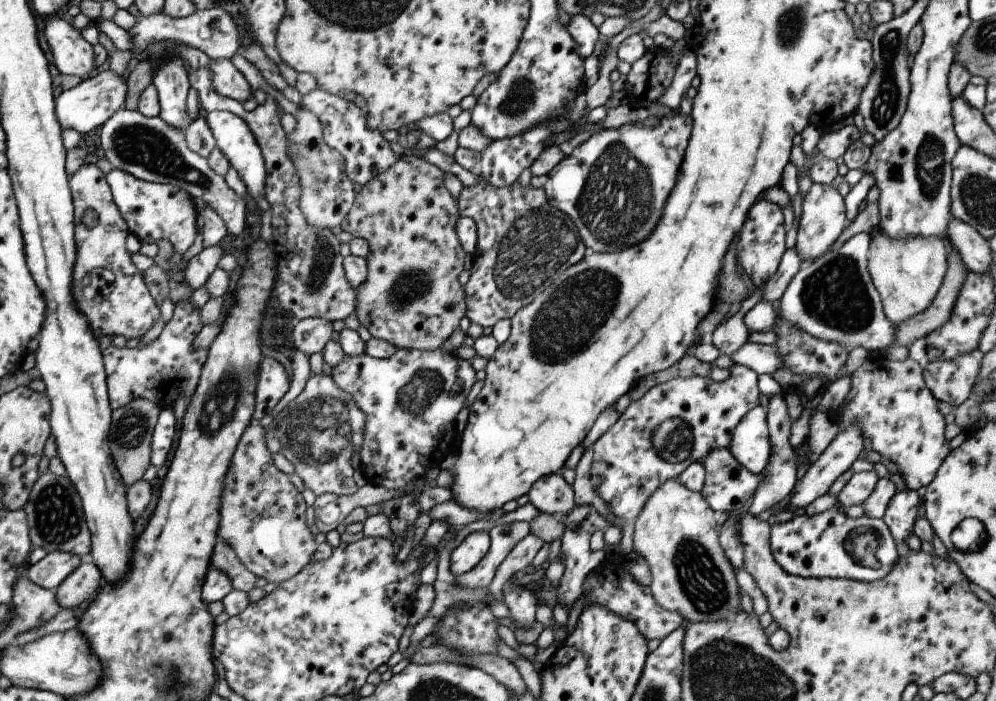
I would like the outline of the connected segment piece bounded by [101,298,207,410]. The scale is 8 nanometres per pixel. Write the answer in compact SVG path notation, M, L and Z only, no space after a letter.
M187 300L175 304L173 314L165 319L161 334L149 344L137 348L117 348L112 343L101 351L109 407L121 408L135 398L171 406L179 394L186 399L193 396L201 368L207 358L207 348L193 350L193 338L203 324L199 308L193 308Z

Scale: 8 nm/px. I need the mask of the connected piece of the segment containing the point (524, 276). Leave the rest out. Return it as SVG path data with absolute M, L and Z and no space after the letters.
M479 177L473 186L462 186L461 192L459 192L459 196L457 196L456 204L460 217L470 217L476 225L476 248L472 254L473 262L469 270L469 280L467 280L467 283L463 286L466 301L466 312L464 316L469 319L470 323L477 324L481 329L493 327L498 320L511 319L517 313L517 310L520 310L524 305L531 302L534 296L537 295L547 283L553 281L556 276L567 267L579 262L588 252L583 242L581 242L581 238L579 238L573 222L567 217L567 214L564 214L561 210L549 206L542 189L532 188L530 185L521 188L516 181L513 182L511 186L495 188L495 186L490 186L483 178Z

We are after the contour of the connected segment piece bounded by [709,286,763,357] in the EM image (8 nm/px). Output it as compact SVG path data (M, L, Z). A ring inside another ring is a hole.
M763 286L755 287L751 296L743 300L738 311L723 324L719 324L709 336L711 338L710 344L715 346L720 354L729 357L733 352L737 352L739 348L742 348L747 341L749 332L747 332L746 325L743 323L743 318L749 309L761 301L761 290L763 290Z

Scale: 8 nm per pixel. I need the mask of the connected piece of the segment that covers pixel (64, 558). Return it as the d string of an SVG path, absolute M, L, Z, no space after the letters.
M71 552L47 553L27 568L27 580L43 589L55 591L57 586L77 568L81 559Z

